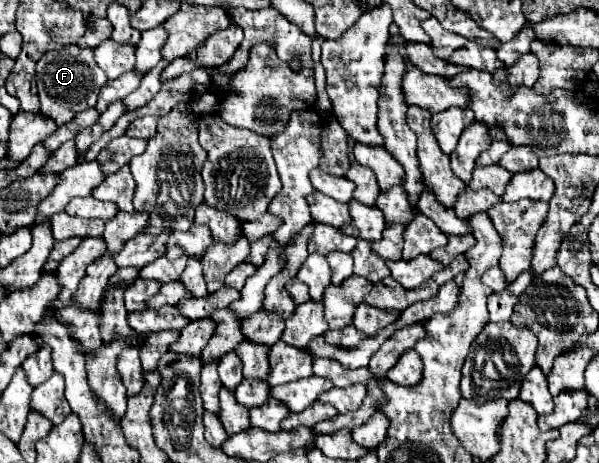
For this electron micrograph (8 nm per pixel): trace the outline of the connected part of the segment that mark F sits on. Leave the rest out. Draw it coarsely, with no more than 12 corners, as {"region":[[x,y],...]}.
{"region":[[94,50],[42,56],[40,110],[58,126],[96,106],[108,82]]}

